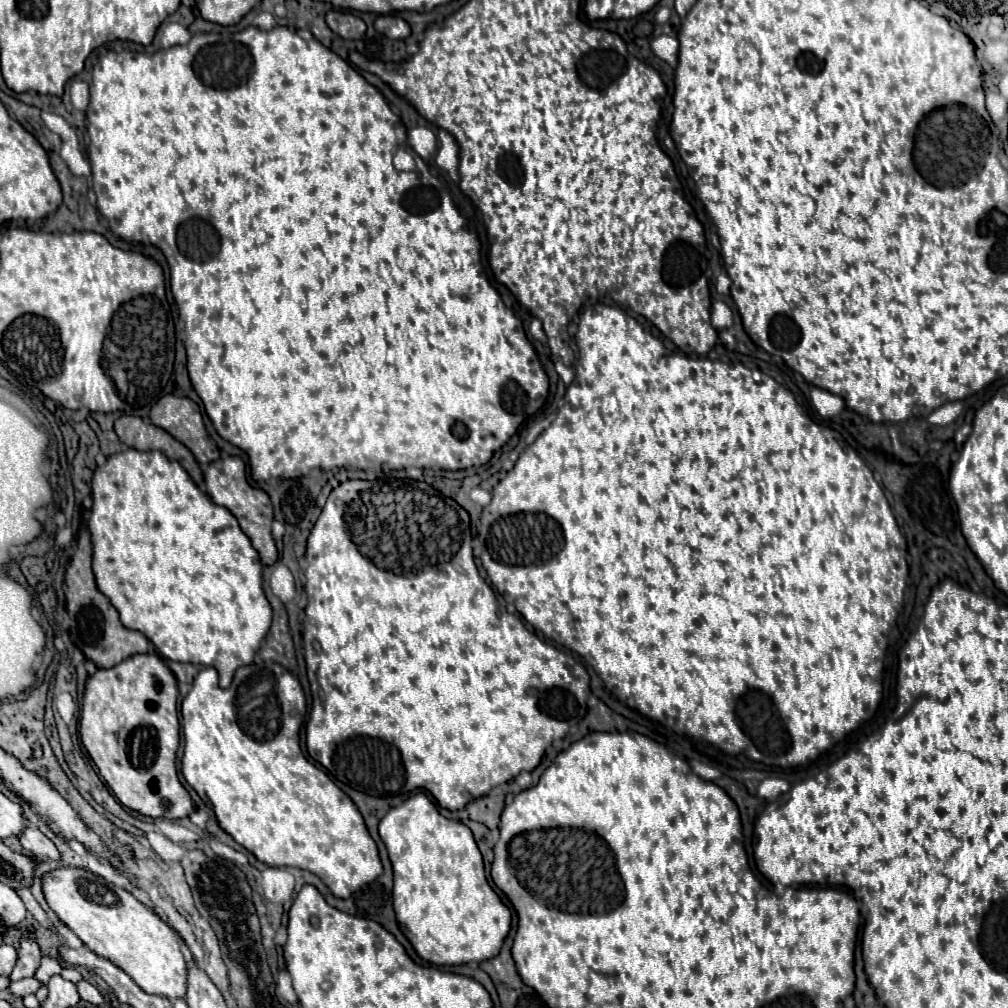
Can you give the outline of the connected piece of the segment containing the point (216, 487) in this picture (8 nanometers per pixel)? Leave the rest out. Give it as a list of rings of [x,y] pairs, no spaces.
[[[226,457],[226,459],[212,461],[204,471],[204,481],[206,481],[208,495],[212,497],[212,501],[228,507],[236,515],[242,531],[250,537],[254,549],[260,553],[262,563],[274,565],[278,561],[278,549],[276,549],[276,543],[272,539],[272,519],[274,519],[272,503],[270,503],[270,497],[266,491],[256,489],[248,483],[246,465],[244,465],[242,457]]]

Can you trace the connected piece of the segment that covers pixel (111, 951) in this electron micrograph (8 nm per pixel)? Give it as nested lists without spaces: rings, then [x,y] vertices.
[[[54,869],[42,877],[50,909],[66,923],[88,949],[120,965],[140,989],[168,999],[186,997],[188,965],[176,931],[142,905],[132,893],[114,887],[106,879],[84,869]]]

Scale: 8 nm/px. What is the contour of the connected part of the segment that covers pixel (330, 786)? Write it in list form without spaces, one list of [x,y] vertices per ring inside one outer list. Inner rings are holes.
[[[278,663],[240,667],[228,689],[218,685],[216,669],[204,667],[182,701],[184,755],[180,769],[190,787],[208,795],[220,827],[252,851],[258,861],[272,867],[312,871],[336,897],[348,899],[362,885],[382,875],[382,861],[354,801],[300,751],[298,733],[306,714],[306,699],[298,679]]]

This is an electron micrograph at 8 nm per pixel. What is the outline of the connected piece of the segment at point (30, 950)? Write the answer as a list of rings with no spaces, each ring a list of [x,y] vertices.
[[[22,936],[17,948],[20,957],[10,975],[12,981],[18,981],[18,979],[24,979],[24,977],[34,977],[36,969],[40,967],[40,949],[38,949],[38,943],[30,936]]]

